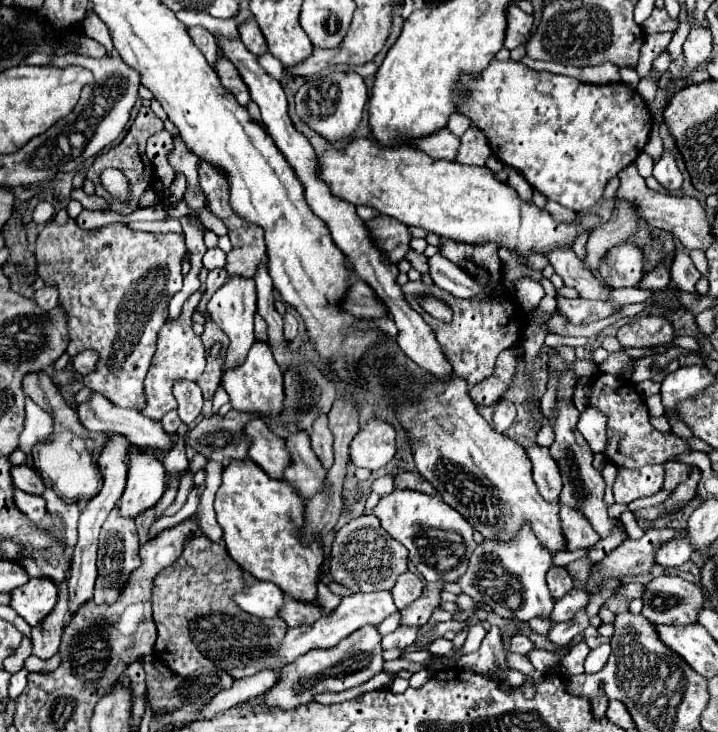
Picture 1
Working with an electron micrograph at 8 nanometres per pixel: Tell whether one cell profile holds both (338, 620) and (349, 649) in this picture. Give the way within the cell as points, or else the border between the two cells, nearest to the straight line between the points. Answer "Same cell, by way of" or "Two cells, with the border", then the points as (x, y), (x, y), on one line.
Two cells, with the border (295, 660), (311, 649), (335, 647), (335, 645), (338, 645), (349, 635), (355, 634), (355, 631), (358, 631), (361, 627), (371, 626), (377, 628)

